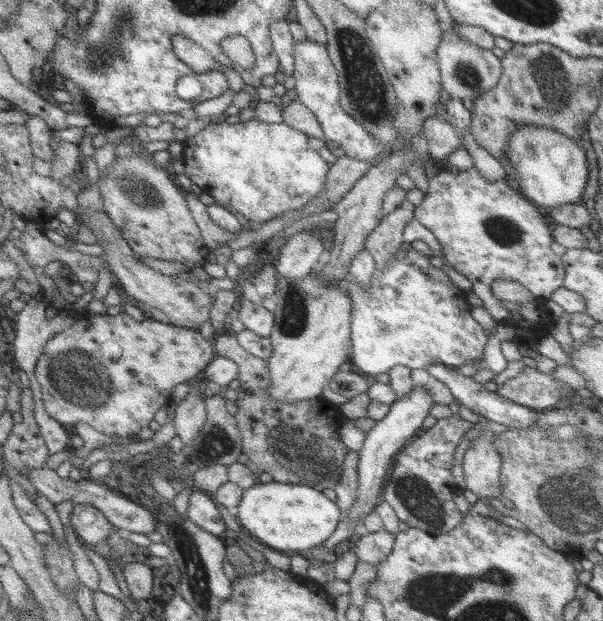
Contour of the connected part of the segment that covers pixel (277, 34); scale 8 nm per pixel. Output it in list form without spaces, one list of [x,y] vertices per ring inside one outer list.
[[[277,19],[269,22],[268,35],[272,44],[272,51],[278,60],[278,68],[285,77],[290,78],[294,67],[292,55],[293,39],[288,31],[288,21]]]

